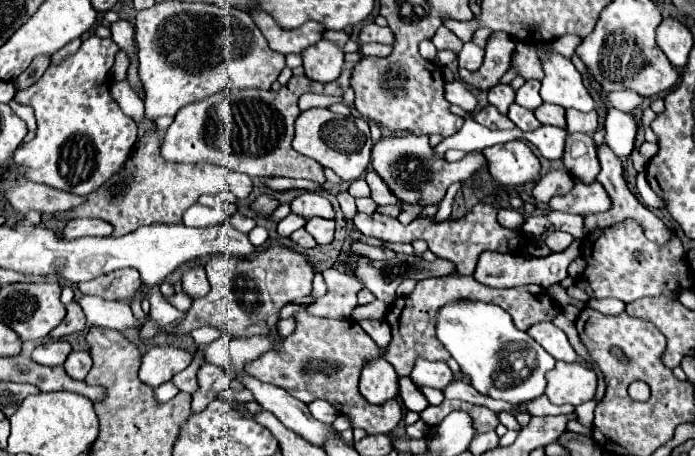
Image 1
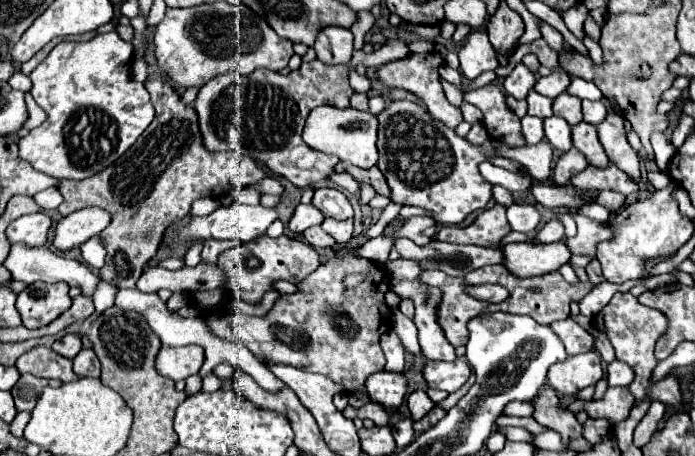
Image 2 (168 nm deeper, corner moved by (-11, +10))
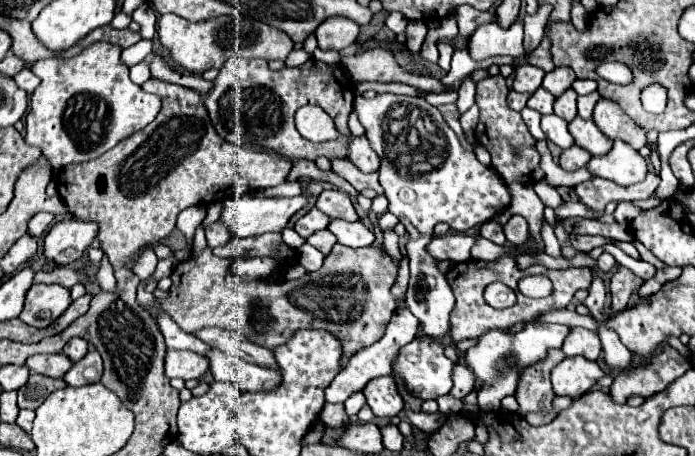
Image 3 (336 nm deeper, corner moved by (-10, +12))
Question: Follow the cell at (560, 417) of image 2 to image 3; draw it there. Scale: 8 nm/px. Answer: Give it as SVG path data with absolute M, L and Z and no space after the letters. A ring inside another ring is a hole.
M550 350L550 356L546 356L546 360L540 360L538 364L532 364L530 368L526 368L526 372L522 372L518 380L518 392L514 394L520 404L520 416L552 408L556 394L550 386L550 372L560 360L564 360L564 352Z

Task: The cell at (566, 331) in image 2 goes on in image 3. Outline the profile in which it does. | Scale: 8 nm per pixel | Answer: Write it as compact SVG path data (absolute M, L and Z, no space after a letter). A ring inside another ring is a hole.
M572 328L572 332L562 344L562 352L566 356L584 356L588 360L598 360L600 350L602 350L602 344L598 334L586 328Z

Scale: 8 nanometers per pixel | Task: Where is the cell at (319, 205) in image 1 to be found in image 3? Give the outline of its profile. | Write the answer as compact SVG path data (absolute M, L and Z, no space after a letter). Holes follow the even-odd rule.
M324 190L316 200L316 208L322 210L330 218L342 218L342 220L350 220L350 222L358 220L358 214L356 214L348 194L342 190Z

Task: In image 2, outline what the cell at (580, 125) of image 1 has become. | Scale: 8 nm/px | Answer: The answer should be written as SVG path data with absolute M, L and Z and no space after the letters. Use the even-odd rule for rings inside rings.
M603 100L599 102L583 102L583 120L589 124L601 124L607 118L607 104Z

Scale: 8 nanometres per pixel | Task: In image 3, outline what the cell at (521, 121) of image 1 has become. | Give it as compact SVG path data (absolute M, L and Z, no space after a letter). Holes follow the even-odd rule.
M538 88L532 96L530 96L530 100L528 100L528 106L530 108L534 108L534 110L538 110L540 114L552 114L552 106L554 106L554 96L548 92L548 90L544 90L544 88Z

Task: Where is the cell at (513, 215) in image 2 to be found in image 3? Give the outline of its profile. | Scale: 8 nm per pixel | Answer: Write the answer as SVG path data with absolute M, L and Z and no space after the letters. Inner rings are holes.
M512 216L508 220L508 224L504 226L504 234L506 234L510 244L520 246L520 244L526 242L526 228L528 226L526 226L526 220L522 216Z

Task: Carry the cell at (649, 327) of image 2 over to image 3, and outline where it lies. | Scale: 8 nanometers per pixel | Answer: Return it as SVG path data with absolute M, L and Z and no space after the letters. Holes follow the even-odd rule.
M618 266L614 276L610 278L611 310L621 312L628 308L629 299L634 290L638 290L644 281L632 270Z

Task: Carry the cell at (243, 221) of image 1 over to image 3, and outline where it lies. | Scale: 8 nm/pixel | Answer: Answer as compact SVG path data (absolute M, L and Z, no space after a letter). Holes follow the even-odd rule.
M216 220L214 224L210 224L210 226L206 228L206 240L208 240L208 246L210 246L210 248L222 246L222 244L226 244L230 238L232 238L230 230L226 230L226 224L222 224L220 220Z

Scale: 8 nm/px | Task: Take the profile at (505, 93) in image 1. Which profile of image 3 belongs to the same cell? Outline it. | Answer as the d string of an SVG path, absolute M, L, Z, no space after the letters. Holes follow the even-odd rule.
M530 64L518 66L516 68L516 78L514 78L514 90L532 94L542 84L544 74L546 74L544 70L540 70L536 66L530 66Z

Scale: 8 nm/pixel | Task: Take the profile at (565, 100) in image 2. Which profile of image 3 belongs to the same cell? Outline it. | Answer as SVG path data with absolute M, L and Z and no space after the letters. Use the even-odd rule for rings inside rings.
M572 88L566 94L556 98L554 112L556 112L556 116L564 118L566 122L572 122L576 118L576 92Z

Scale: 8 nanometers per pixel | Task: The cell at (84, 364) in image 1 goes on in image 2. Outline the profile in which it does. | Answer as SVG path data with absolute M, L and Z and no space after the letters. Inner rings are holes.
M81 350L73 358L73 372L77 376L89 376L89 378L99 378L101 374L101 364L99 358L93 350Z

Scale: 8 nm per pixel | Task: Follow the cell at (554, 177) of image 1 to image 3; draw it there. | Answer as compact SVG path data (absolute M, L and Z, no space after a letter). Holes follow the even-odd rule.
M574 144L574 146L570 146L568 150L562 152L562 156L560 156L560 166L562 166L564 170L578 170L578 168L586 166L586 164L590 162L590 158L592 158L590 152L586 152L586 150L582 150L580 146Z

